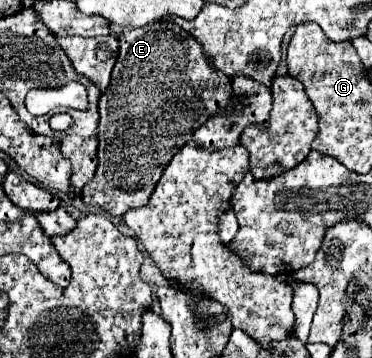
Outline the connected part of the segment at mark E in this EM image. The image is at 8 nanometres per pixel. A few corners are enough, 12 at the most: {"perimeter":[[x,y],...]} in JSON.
{"perimeter":[[178,25],[124,31],[82,201],[146,205],[228,109],[230,77]]}

